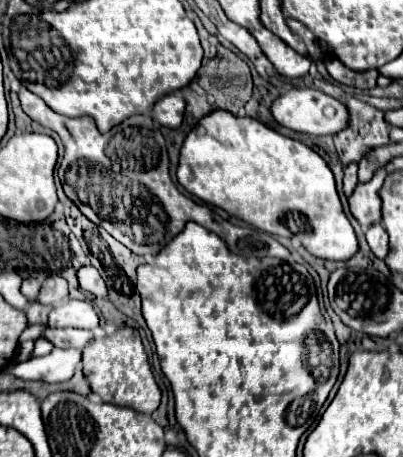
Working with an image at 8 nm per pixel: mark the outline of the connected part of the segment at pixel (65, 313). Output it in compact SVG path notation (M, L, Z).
M69 299L61 305L57 305L49 313L49 327L75 327L75 329L97 329L99 317L95 309L87 301Z

